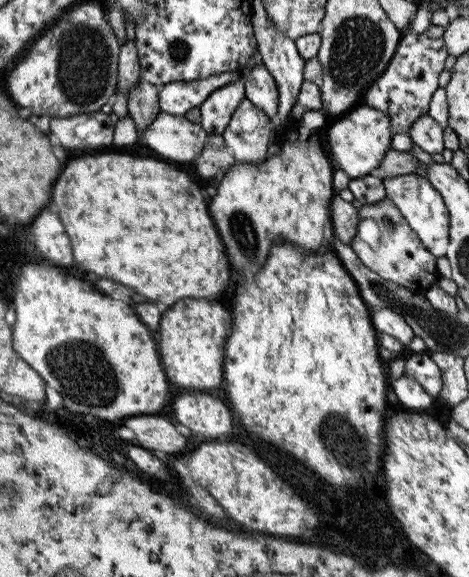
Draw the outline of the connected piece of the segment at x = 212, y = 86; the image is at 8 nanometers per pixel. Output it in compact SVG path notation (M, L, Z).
M227 72L204 80L174 82L159 87L159 106L162 112L182 116L200 107L205 99L228 83L245 79L245 72Z

